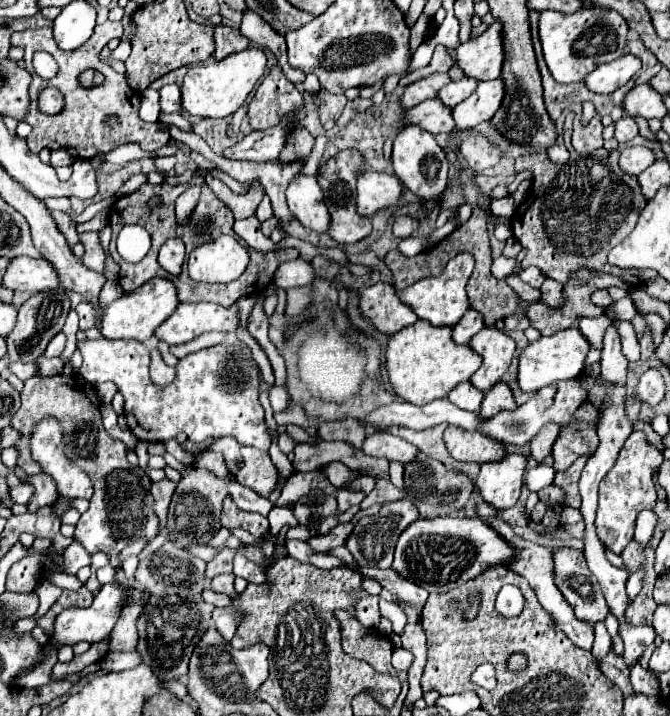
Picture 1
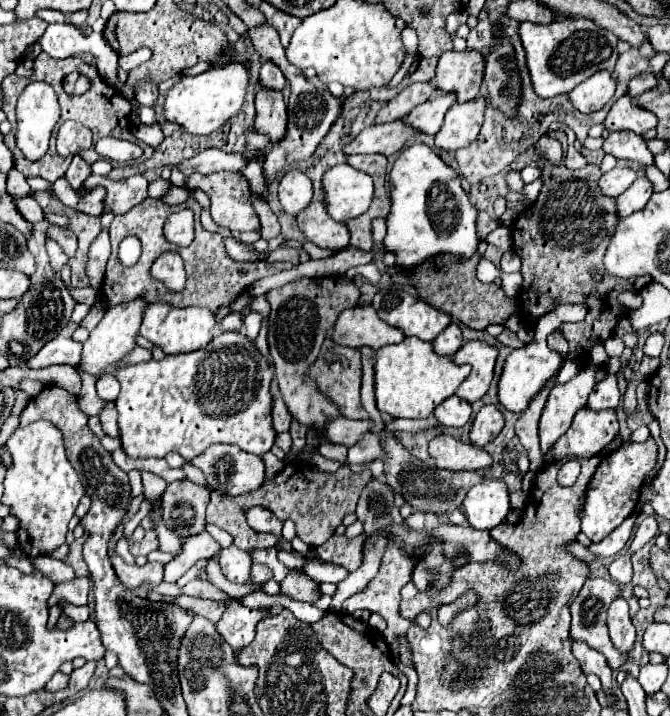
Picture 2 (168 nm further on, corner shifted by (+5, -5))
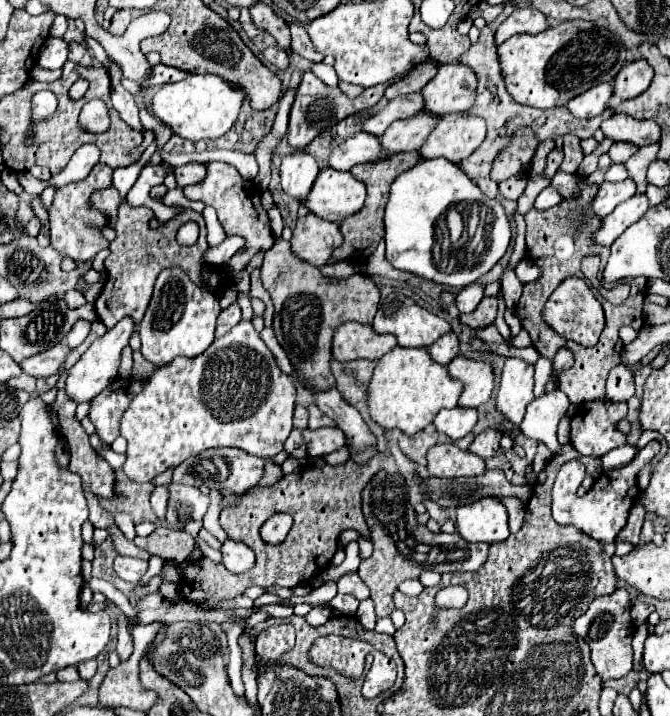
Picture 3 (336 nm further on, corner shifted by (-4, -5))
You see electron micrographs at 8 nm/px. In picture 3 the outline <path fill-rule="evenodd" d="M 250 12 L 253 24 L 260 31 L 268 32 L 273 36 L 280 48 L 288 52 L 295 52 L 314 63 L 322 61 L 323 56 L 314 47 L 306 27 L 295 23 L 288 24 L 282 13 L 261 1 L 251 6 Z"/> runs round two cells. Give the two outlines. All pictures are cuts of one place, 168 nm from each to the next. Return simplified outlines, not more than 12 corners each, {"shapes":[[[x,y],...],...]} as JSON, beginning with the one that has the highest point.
{"shapes":[[[261,1],[251,6],[253,24],[290,52],[290,28],[282,13]],[[290,23],[290,52],[314,63],[323,56],[314,47],[306,27]]]}

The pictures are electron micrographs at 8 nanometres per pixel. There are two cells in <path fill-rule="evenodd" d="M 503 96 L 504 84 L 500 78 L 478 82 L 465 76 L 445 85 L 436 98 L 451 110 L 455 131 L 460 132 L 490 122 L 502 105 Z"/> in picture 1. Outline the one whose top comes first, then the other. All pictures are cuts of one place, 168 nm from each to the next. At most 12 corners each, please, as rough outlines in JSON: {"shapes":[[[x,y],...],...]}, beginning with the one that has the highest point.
{"shapes":[[[470,77],[452,80],[437,93],[448,110],[467,99],[478,81]],[[500,78],[478,82],[451,110],[455,131],[490,122],[502,105]]]}

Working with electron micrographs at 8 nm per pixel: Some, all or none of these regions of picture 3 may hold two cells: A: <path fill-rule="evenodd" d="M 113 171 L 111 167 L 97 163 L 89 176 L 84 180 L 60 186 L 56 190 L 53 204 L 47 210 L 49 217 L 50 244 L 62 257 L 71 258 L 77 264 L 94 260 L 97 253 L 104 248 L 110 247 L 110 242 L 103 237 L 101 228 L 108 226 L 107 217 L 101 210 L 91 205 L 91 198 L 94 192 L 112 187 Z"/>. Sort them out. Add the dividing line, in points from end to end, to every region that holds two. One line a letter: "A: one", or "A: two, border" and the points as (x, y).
A: one

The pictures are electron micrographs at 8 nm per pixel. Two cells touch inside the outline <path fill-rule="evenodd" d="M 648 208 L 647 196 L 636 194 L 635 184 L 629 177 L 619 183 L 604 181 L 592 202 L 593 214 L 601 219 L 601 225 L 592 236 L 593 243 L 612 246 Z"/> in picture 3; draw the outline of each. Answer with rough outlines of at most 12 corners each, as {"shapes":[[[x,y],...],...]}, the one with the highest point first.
{"shapes":[[[633,180],[604,181],[592,211],[604,219],[636,194]],[[633,195],[601,219],[592,236],[613,242],[650,208],[646,195]]]}

